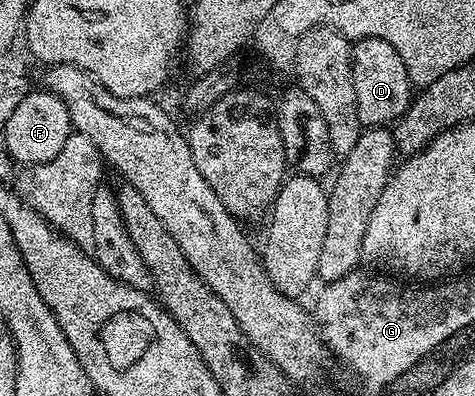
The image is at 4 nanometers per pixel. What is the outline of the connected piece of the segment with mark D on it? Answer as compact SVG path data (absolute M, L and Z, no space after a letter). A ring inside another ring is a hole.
M359 39L353 44L352 77L356 89L356 113L360 113L363 128L393 125L410 107L412 84L400 53L383 39Z

